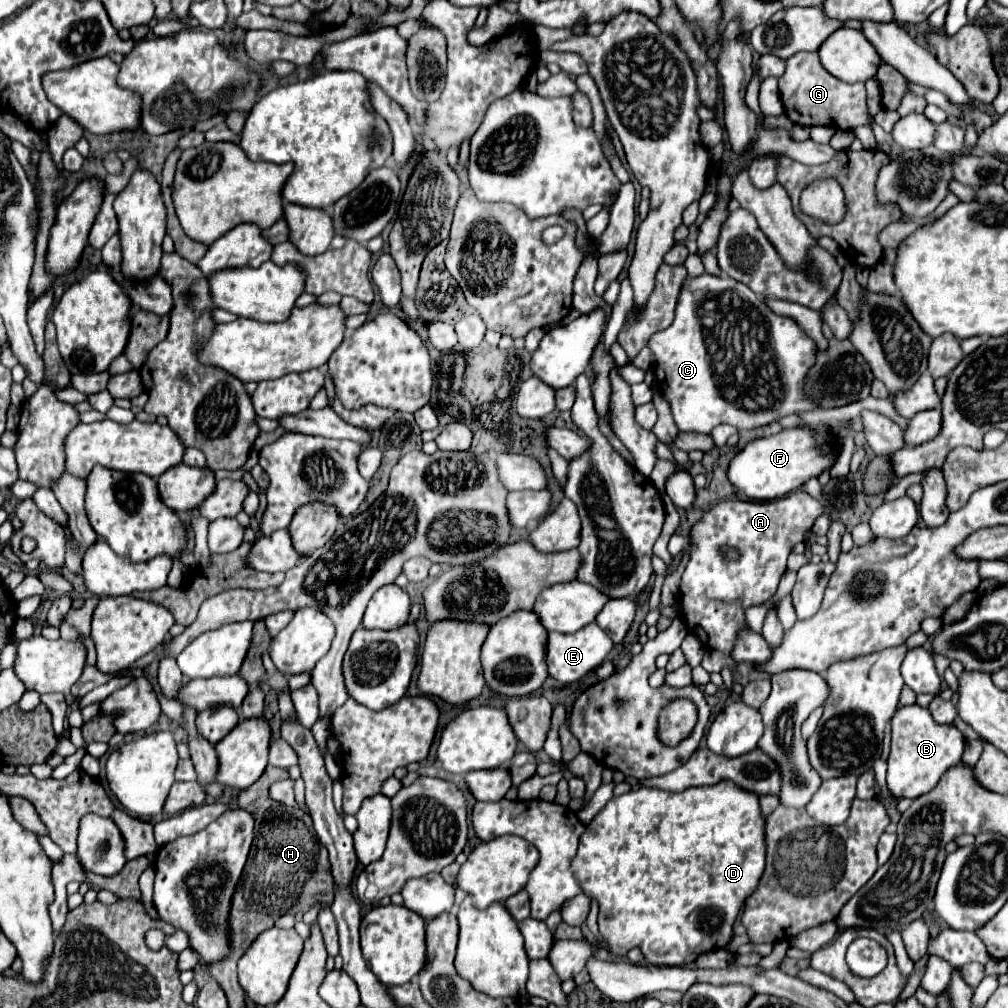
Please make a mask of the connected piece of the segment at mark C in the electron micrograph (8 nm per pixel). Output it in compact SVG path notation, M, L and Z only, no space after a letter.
M708 272L696 278L686 276L678 294L674 322L666 330L656 332L648 340L648 348L656 356L658 368L652 372L660 392L670 404L678 430L710 434L718 424L732 424L738 430L756 428L766 426L780 416L816 408L816 404L804 398L800 388L814 362L814 340L810 340L794 320L776 316L766 308L764 296L756 296L748 286L728 276L712 276Z

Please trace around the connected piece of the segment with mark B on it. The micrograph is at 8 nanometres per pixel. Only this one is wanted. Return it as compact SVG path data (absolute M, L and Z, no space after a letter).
M918 704L902 706L892 718L892 744L886 776L888 790L896 798L918 798L924 792L930 792L940 782L940 776L960 762L964 746L964 736L954 724L936 724L928 708Z

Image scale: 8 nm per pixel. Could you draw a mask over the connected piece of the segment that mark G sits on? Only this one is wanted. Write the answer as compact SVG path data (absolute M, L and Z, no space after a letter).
M798 52L786 60L786 72L780 76L780 98L784 104L784 114L802 126L838 126L842 130L852 130L866 124L866 90L862 82L846 84L834 78L820 64L816 52Z

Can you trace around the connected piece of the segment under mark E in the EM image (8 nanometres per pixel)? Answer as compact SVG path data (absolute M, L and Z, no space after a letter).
M596 622L584 626L580 632L574 632L574 634L550 632L548 634L548 674L564 684L578 682L604 662L612 646L614 646L612 640L604 634L604 630Z

